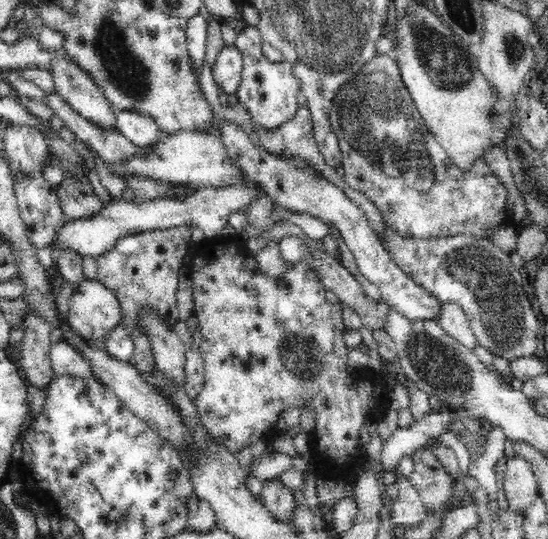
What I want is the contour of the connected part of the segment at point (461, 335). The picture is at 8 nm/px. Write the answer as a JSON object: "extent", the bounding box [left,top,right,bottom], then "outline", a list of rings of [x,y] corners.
{"extent":[437,303,478,349],"outline":[[[456,303],[442,304],[437,324],[458,343],[474,349],[478,343],[464,310]]]}

